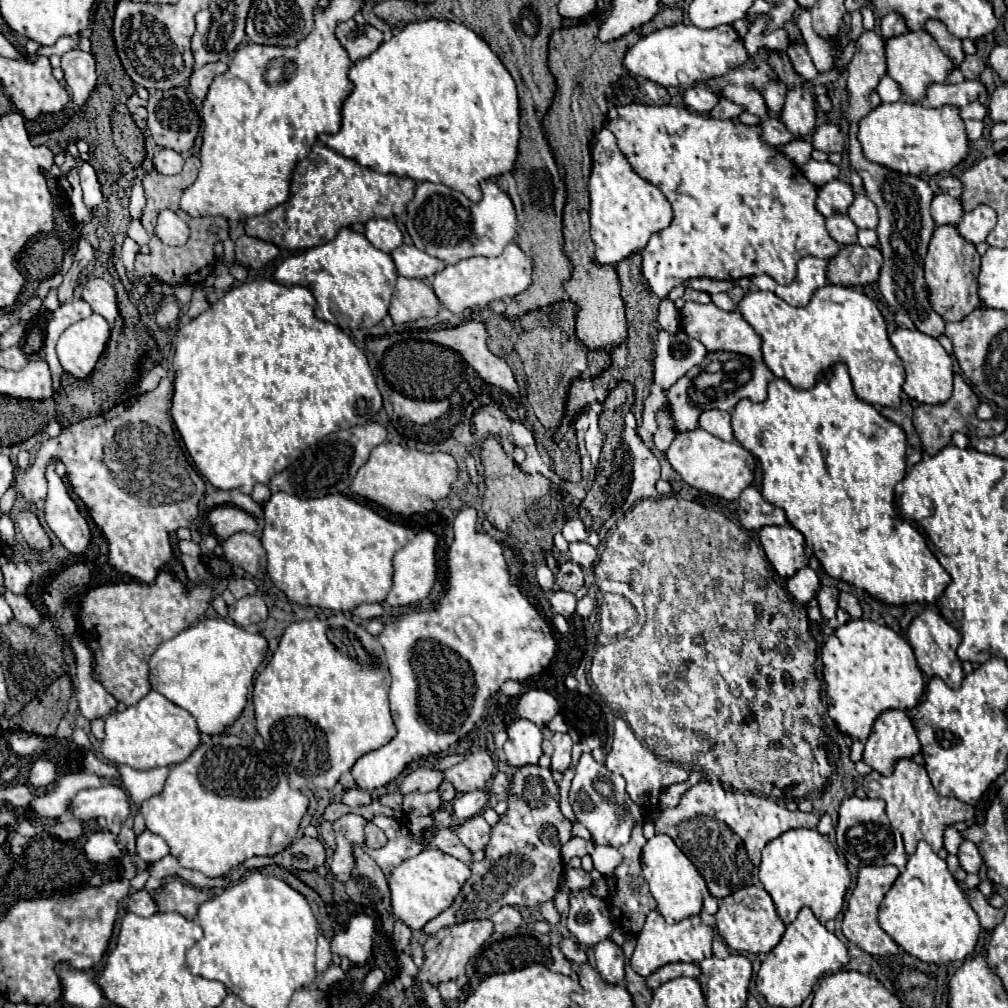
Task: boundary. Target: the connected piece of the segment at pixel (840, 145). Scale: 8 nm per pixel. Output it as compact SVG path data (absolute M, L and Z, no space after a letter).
M820 126L812 134L814 148L830 154L830 152L842 152L844 150L844 134L838 126Z

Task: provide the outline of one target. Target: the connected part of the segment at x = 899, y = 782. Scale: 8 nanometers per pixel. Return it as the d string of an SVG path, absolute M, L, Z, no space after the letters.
M898 760L894 766L894 772L890 776L882 776L878 772L870 772L864 776L864 790L868 798L880 798L886 802L886 814L894 828L900 830L906 846L906 854L916 852L916 844L920 840L926 840L934 852L938 852L944 844L944 830L950 824L956 822L968 822L974 818L974 806L964 804L956 798L940 796L926 774L926 768L922 764L916 764L914 760Z

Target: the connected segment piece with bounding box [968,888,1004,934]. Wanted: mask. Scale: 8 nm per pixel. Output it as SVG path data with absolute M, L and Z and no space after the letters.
M970 890L968 892L968 902L970 902L970 906L974 908L974 912L978 914L978 918L980 918L980 924L982 924L982 928L990 934L998 924L1000 924L1000 920L1004 920L1004 908L994 908L994 906L990 906L988 904L988 900L980 894L980 890Z

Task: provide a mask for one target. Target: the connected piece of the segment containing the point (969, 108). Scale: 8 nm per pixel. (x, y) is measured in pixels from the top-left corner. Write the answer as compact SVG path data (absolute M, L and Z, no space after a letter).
M978 100L971 102L965 107L960 108L960 116L963 120L976 119L982 120L985 118L985 106L982 105Z

